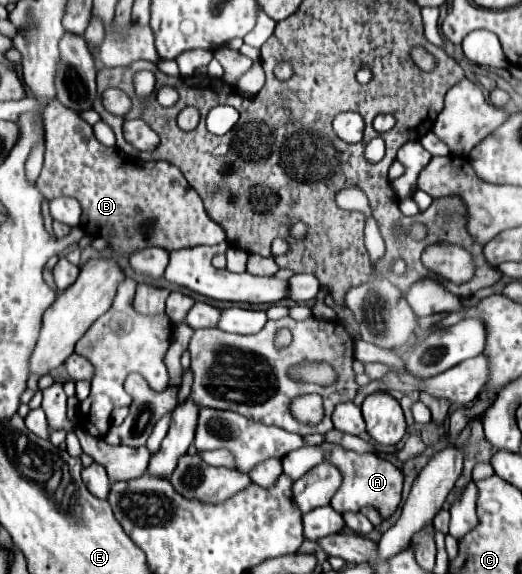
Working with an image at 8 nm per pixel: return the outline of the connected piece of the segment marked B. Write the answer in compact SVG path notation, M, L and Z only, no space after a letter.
M57 99L47 105L45 113L45 163L37 179L37 189L43 197L73 197L83 207L81 229L93 237L105 237L111 241L111 249L123 255L131 255L145 247L163 247L167 251L197 247L197 245L217 245L225 241L225 231L205 213L203 201L197 191L187 183L183 173L167 161L141 161L123 155L117 147L101 145L89 123L85 123L75 111L63 107Z

